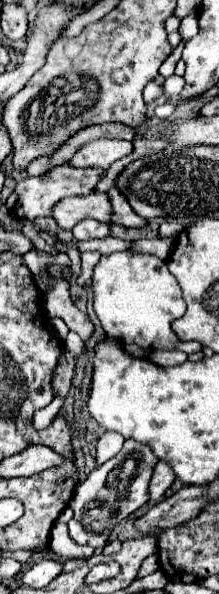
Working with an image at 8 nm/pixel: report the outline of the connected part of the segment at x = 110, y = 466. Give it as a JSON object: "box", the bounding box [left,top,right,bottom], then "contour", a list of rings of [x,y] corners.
{"box":[69,440,159,548],"contour":[[[125,440],[121,452],[91,472],[75,490],[69,508],[73,510],[73,518],[69,520],[69,536],[75,544],[85,544],[91,548],[103,548],[111,530],[137,508],[141,508],[149,500],[149,480],[159,458],[149,450],[147,444],[137,440]]]}

